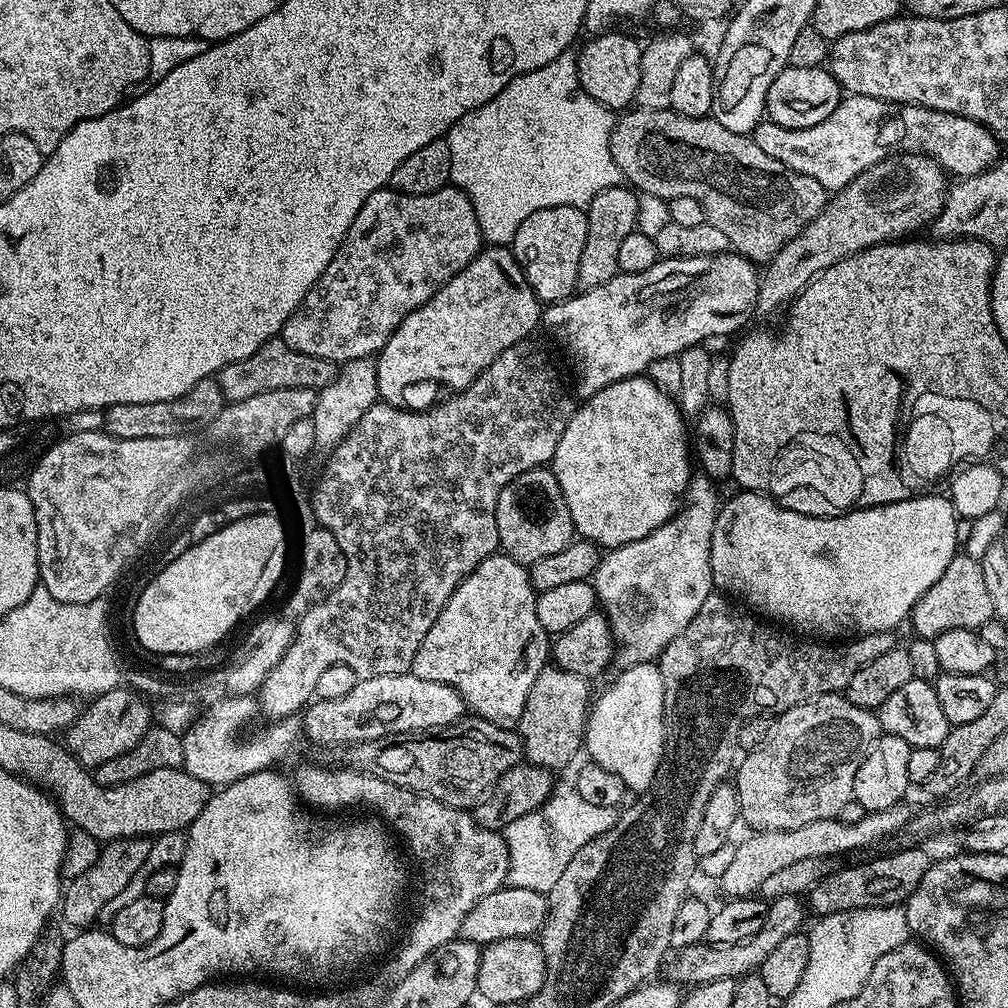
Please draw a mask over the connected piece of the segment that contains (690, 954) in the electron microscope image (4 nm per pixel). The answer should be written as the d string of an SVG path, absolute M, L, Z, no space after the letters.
M783 896L771 901L768 906L768 921L758 934L754 934L743 944L692 944L688 948L679 949L680 977L679 983L684 986L709 984L722 978L736 980L739 977L755 973L766 962L766 957L782 942L782 938L790 938L790 934L801 931L800 923L806 916L806 908L799 896Z

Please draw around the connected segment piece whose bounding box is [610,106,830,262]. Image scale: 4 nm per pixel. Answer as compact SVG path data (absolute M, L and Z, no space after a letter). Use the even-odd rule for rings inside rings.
M633 107L615 121L610 134L610 154L621 177L637 193L669 201L694 198L702 206L704 219L726 234L731 251L753 262L767 262L778 254L803 228L828 205L829 189L806 174L790 170L778 158L770 158L752 141L751 135L734 134L708 116L686 118L671 108Z

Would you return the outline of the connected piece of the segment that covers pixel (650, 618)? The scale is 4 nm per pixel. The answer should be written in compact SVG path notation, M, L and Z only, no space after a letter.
M700 474L694 480L696 500L689 499L672 519L666 521L658 530L638 538L638 542L626 542L626 546L605 551L600 557L596 573L590 583L596 590L596 599L612 627L612 636L618 645L618 660L621 665L646 664L655 661L664 647L702 610L702 602L713 595L712 567L710 566L710 538L714 534L714 522L718 511L716 500L717 485L707 476Z

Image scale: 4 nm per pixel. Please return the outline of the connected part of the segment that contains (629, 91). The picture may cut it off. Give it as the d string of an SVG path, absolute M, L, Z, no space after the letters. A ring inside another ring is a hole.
M605 30L588 39L592 40L585 42L581 52L575 53L582 90L586 90L586 94L590 94L590 98L594 98L594 102L602 106L613 110L627 109L635 101L640 81L641 41L636 41L634 37L627 36L624 32L611 30Z

